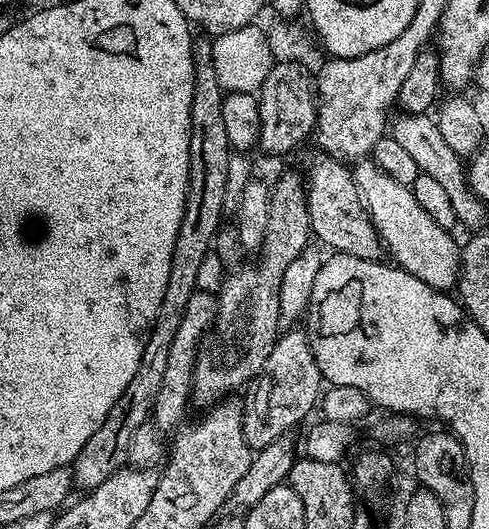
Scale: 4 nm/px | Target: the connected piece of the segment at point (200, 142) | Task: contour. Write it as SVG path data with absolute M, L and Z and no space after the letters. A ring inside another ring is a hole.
M197 36L193 39L193 95L191 96L191 140L189 141L189 179L187 180L187 200L183 212L183 224L179 224L179 236L175 236L175 252L171 252L171 276L167 276L167 292L163 292L163 304L159 304L157 319L149 329L147 348L143 348L143 360L123 396L115 400L115 408L103 420L99 432L83 444L79 456L71 463L74 483L82 486L82 491L94 490L107 476L122 469L129 457L131 432L140 422L146 421L147 408L155 404L159 392L159 380L163 380L163 371L167 368L167 351L171 340L175 340L175 331L179 320L183 320L183 311L187 300L197 289L199 266L215 246L218 230L222 229L221 213L225 210L225 198L230 197L227 188L227 164L231 157L231 147L227 140L227 128L223 125L223 100L226 91L215 76L213 63L213 43L208 37Z

